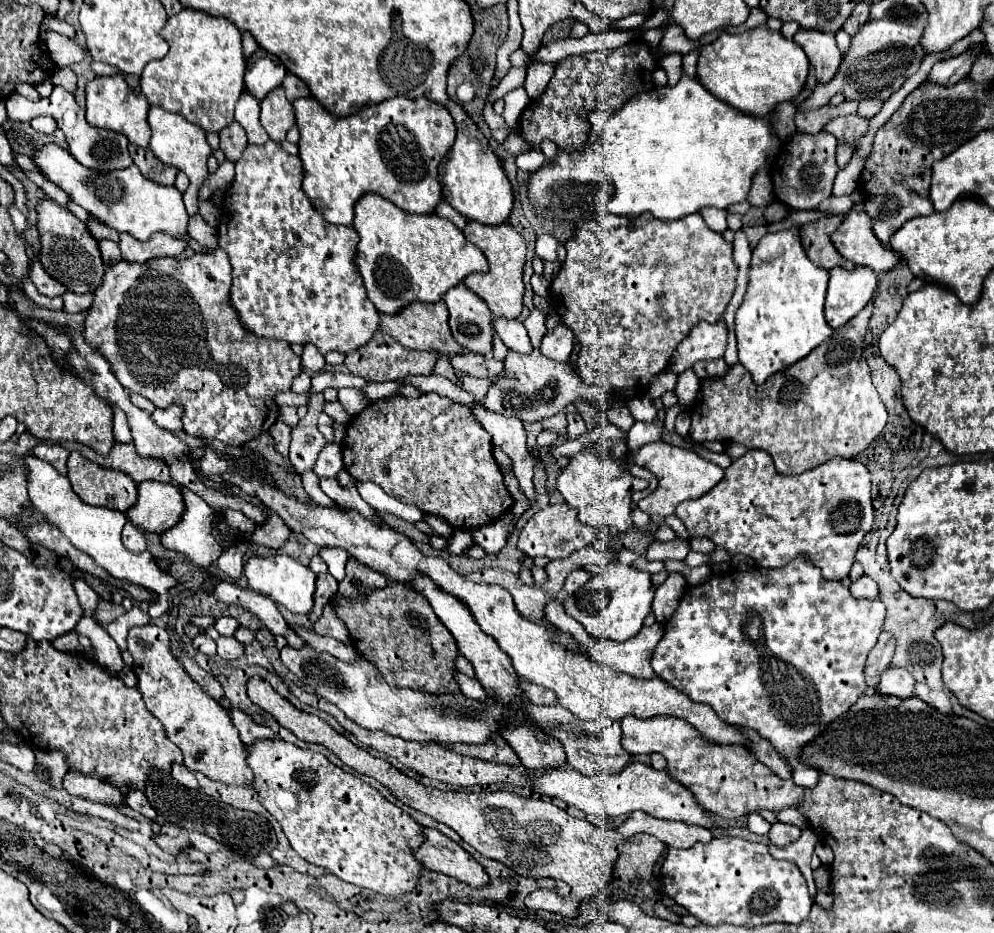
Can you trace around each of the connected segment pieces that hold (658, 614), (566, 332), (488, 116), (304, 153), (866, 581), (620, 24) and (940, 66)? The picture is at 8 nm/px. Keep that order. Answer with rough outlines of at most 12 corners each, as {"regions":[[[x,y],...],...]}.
{"regions":[[[669,574],[655,592],[653,614],[665,622],[687,586],[682,574]],[[565,324],[545,334],[541,352],[569,362],[573,332]],[[492,102],[484,107],[483,116],[491,130],[511,129],[493,111]],[[397,96],[345,118],[293,108],[303,188],[351,226],[379,194],[435,214],[445,106]],[[869,576],[851,582],[855,598],[877,598],[875,582]],[[627,16],[605,30],[633,30],[643,24],[643,16]],[[975,52],[939,60],[929,74],[931,82],[957,84],[971,72]]]}

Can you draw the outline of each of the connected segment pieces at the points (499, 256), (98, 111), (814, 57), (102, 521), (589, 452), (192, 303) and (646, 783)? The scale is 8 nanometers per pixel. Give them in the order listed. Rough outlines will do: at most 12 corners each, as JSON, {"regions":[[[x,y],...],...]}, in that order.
{"regions":[[[467,222],[463,234],[489,260],[467,276],[495,316],[523,308],[525,240],[507,222]],[[121,74],[87,84],[87,122],[147,148],[147,98]],[[803,30],[793,40],[805,50],[819,82],[841,62],[835,36]],[[27,456],[29,496],[111,576],[169,598],[179,584],[121,542],[127,518],[89,506],[51,464]],[[571,456],[557,490],[593,528],[627,532],[647,482],[599,458]],[[223,252],[107,266],[83,338],[189,436],[243,446],[301,360]],[[641,762],[621,774],[533,774],[533,790],[585,814],[715,828],[695,796]]]}

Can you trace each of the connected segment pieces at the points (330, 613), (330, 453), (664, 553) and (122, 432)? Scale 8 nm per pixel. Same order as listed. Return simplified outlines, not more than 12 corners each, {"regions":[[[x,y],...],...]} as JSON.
{"regions":[[[333,604],[313,624],[321,636],[331,636],[339,642],[351,640],[347,628],[337,620]],[[325,444],[313,466],[323,478],[343,470],[341,448]],[[687,540],[660,542],[647,548],[649,560],[685,560]],[[113,408],[115,438],[131,442],[131,428],[121,408]]]}

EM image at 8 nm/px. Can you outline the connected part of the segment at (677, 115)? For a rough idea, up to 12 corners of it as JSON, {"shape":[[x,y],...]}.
{"shape":[[695,76],[587,112],[535,216],[743,202],[781,142]]}

